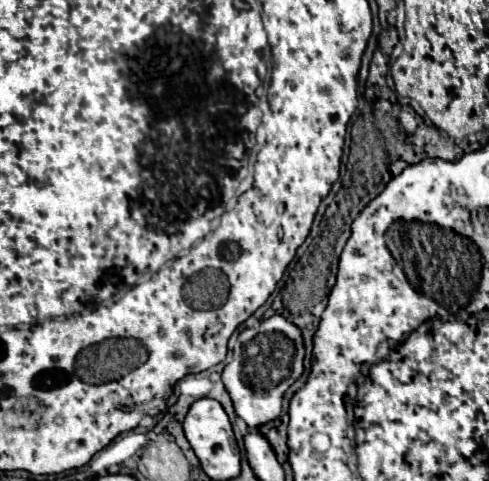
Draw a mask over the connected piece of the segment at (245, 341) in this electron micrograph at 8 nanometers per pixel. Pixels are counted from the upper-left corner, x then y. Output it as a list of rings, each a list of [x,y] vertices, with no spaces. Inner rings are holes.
[[[272,316],[258,328],[246,328],[238,334],[234,344],[234,358],[222,372],[226,392],[234,402],[234,412],[248,428],[258,428],[280,416],[282,396],[294,380],[304,372],[304,342],[302,332],[284,316]]]

